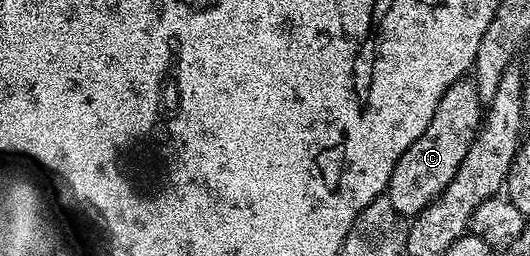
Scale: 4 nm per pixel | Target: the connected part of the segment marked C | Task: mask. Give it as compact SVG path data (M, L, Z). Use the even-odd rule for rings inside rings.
M469 78L456 80L443 98L439 98L439 106L435 106L427 130L403 150L399 162L395 162L395 170L391 170L387 195L400 216L417 216L438 194L447 190L451 178L455 178L459 166L463 166L463 158L467 158L467 150L471 150L471 142L476 140L482 121L483 102L476 83Z

